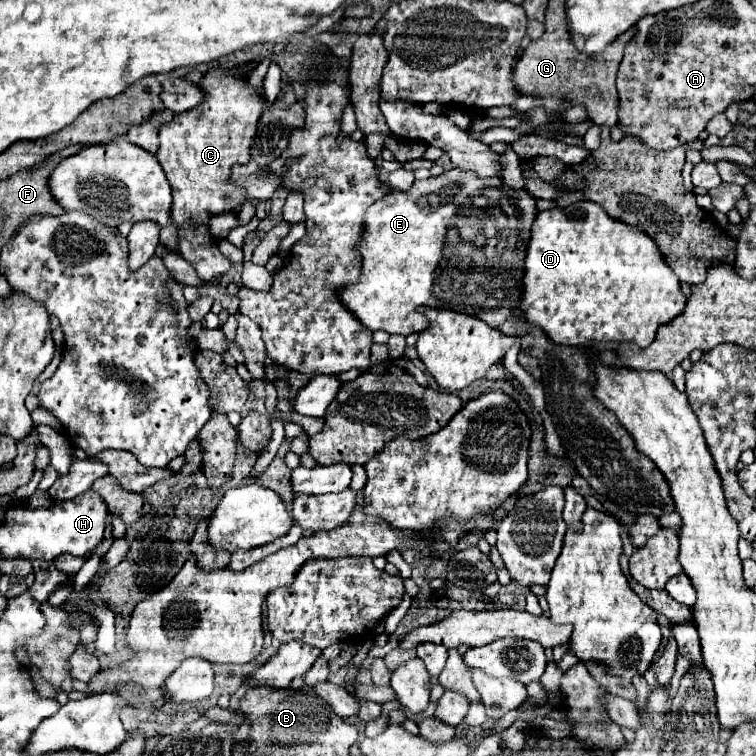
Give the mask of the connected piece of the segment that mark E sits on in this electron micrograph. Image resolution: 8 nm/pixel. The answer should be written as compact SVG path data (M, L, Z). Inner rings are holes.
M450 169L438 177L414 181L408 191L390 193L364 213L364 229L358 241L362 271L354 285L338 289L338 299L372 333L420 333L426 327L418 311L422 305L460 311L486 321L490 327L500 327L510 313L524 319L518 309L522 295L522 261L534 217L534 199L526 191L516 195L516 191L498 177L480 181L474 173Z

